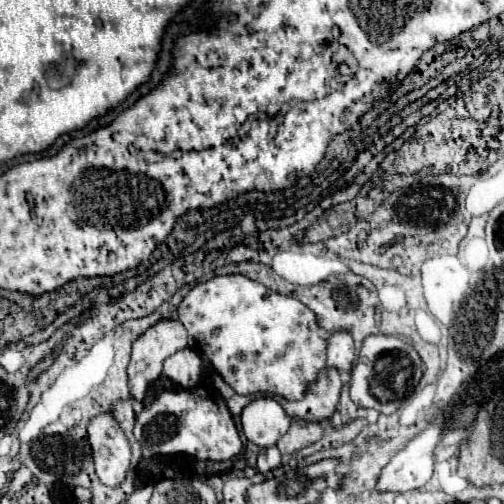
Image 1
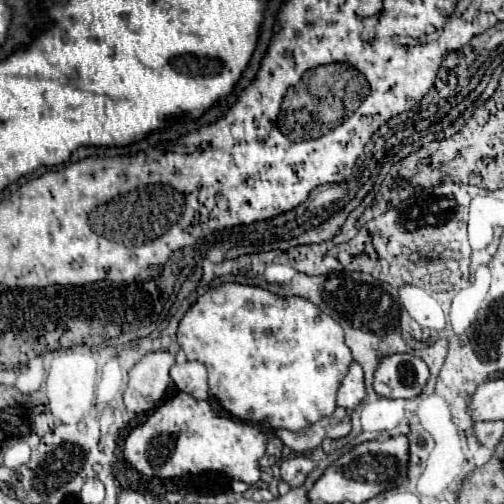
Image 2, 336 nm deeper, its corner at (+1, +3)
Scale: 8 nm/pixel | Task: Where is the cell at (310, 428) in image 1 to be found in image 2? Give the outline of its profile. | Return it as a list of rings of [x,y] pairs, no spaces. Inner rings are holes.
[[[294,455],[294,457],[288,457],[284,461],[280,461],[280,471],[282,471],[282,479],[290,485],[290,487],[296,487],[296,485],[302,485],[306,475],[316,467],[316,463],[306,457],[306,455]]]

